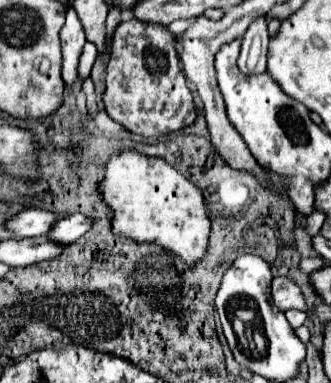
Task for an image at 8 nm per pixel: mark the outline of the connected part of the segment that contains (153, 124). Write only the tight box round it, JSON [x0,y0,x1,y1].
[103,18,195,136]

